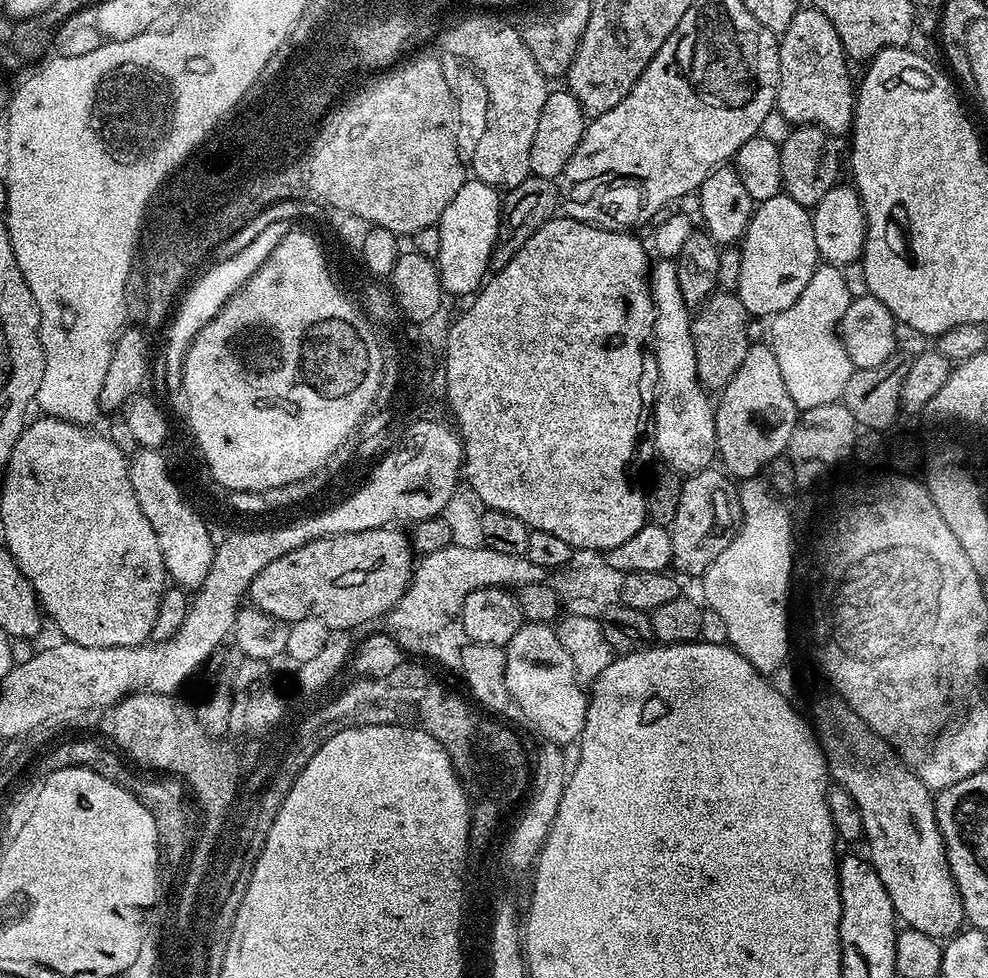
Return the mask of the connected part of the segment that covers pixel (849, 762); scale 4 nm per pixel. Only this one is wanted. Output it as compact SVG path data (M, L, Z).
M829 694L813 703L810 712L816 715L814 731L828 764L828 775L837 785L845 788L857 803L861 812L863 839L868 839L867 859L873 870L882 878L886 894L894 906L901 925L922 930L930 938L944 942L957 935L965 927L964 907L958 894L958 886L948 869L948 855L944 849L944 839L936 821L936 802L933 793L910 771L908 765L896 755L895 748L883 740L877 732L849 704Z

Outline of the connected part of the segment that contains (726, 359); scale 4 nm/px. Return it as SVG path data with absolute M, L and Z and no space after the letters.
M717 290L705 304L695 309L692 316L692 337L694 338L694 358L700 383L708 390L719 390L730 382L734 370L746 358L746 350L750 343L748 337L750 315L743 308L735 292Z

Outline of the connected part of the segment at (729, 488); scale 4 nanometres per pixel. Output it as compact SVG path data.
M707 468L691 473L683 479L680 486L677 514L674 516L674 522L668 526L671 534L671 567L690 576L703 575L714 558L729 545L740 523L740 502L737 489L733 481L721 469L714 469Z

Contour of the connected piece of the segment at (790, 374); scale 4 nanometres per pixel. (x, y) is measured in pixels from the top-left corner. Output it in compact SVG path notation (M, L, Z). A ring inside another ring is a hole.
M824 262L814 270L813 277L803 290L801 297L792 306L771 317L772 340L770 347L774 358L778 358L778 370L782 370L782 382L786 382L786 390L798 410L826 406L837 403L844 395L846 382L850 382L850 374L854 371L850 362L850 354L846 354L846 346L840 341L840 319L854 299L854 292L848 289L848 280L836 269L832 262Z

